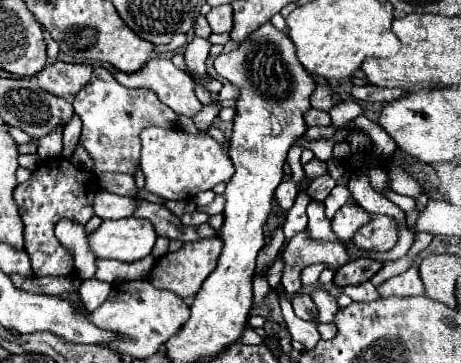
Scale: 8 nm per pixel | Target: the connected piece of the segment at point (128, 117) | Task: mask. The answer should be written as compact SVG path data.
M96 67L90 83L74 97L74 111L82 119L80 141L92 157L96 173L132 175L140 157L140 131L150 125L170 127L170 121L176 119L176 113L160 103L150 89L128 89L104 67Z

